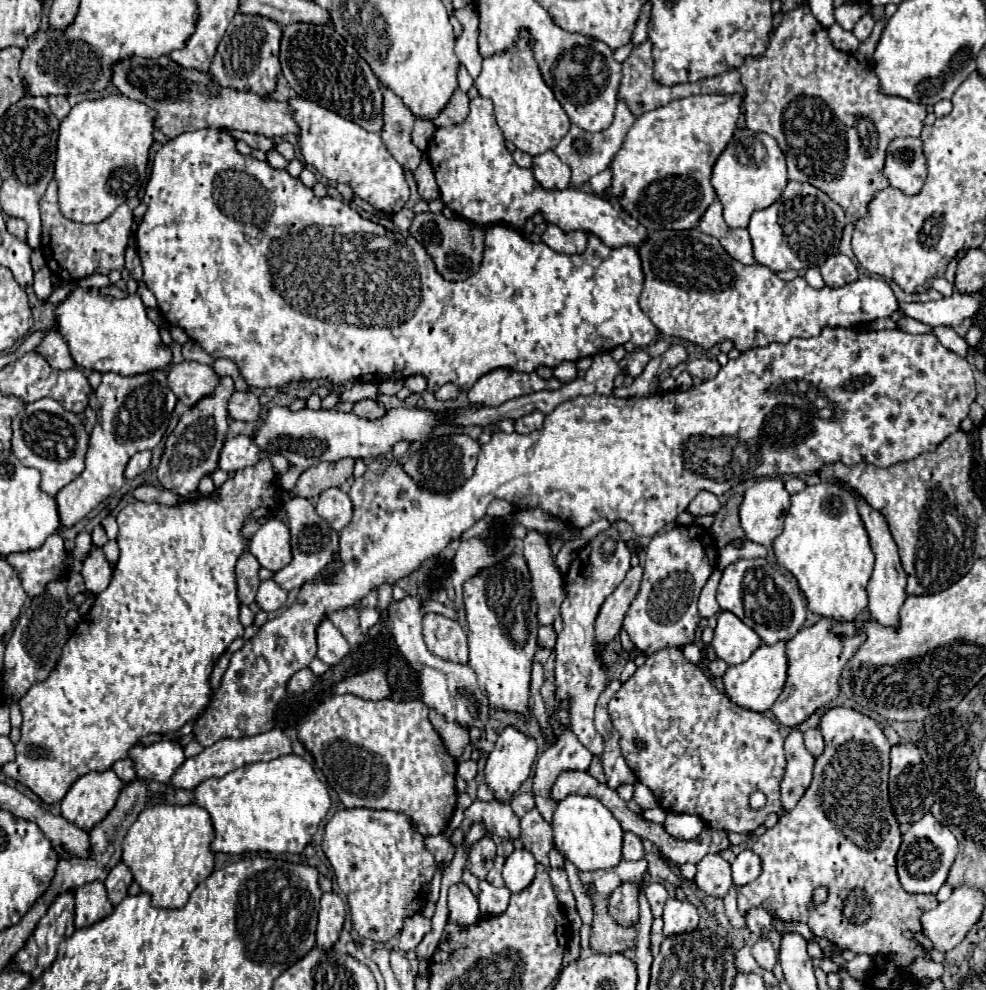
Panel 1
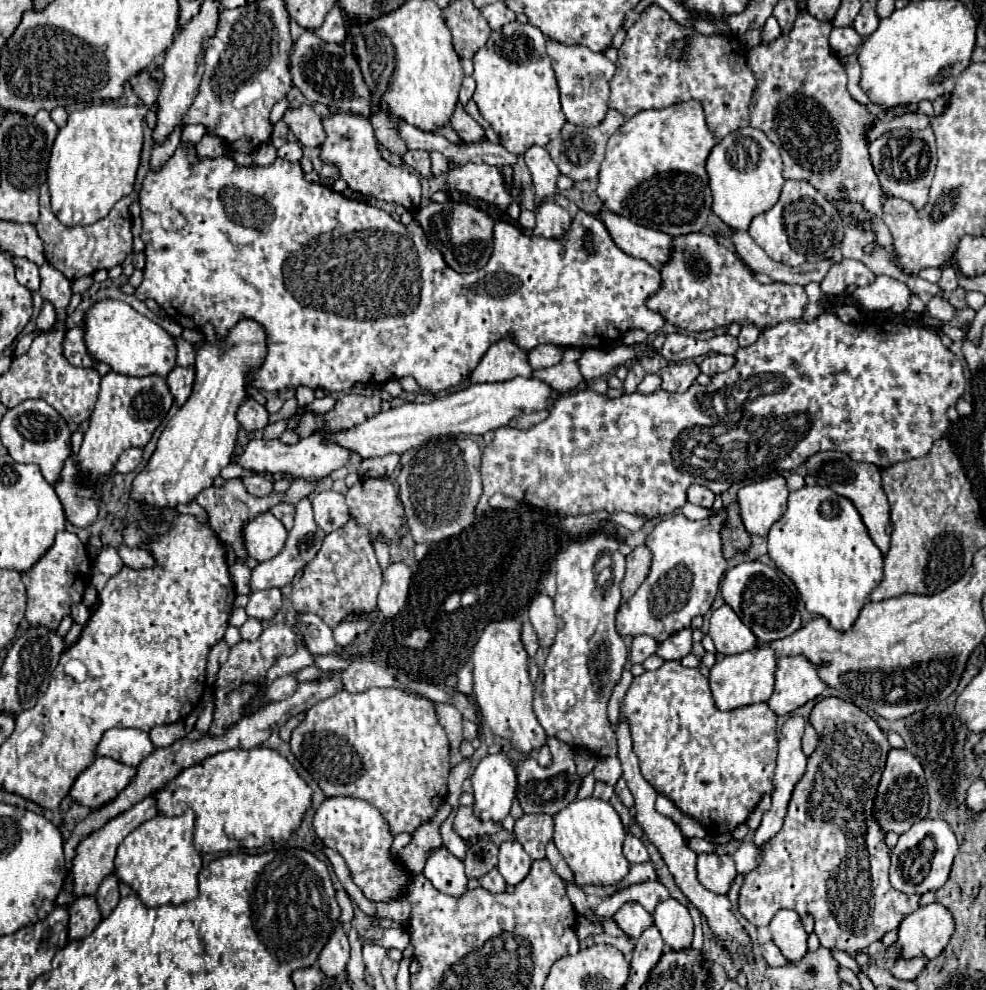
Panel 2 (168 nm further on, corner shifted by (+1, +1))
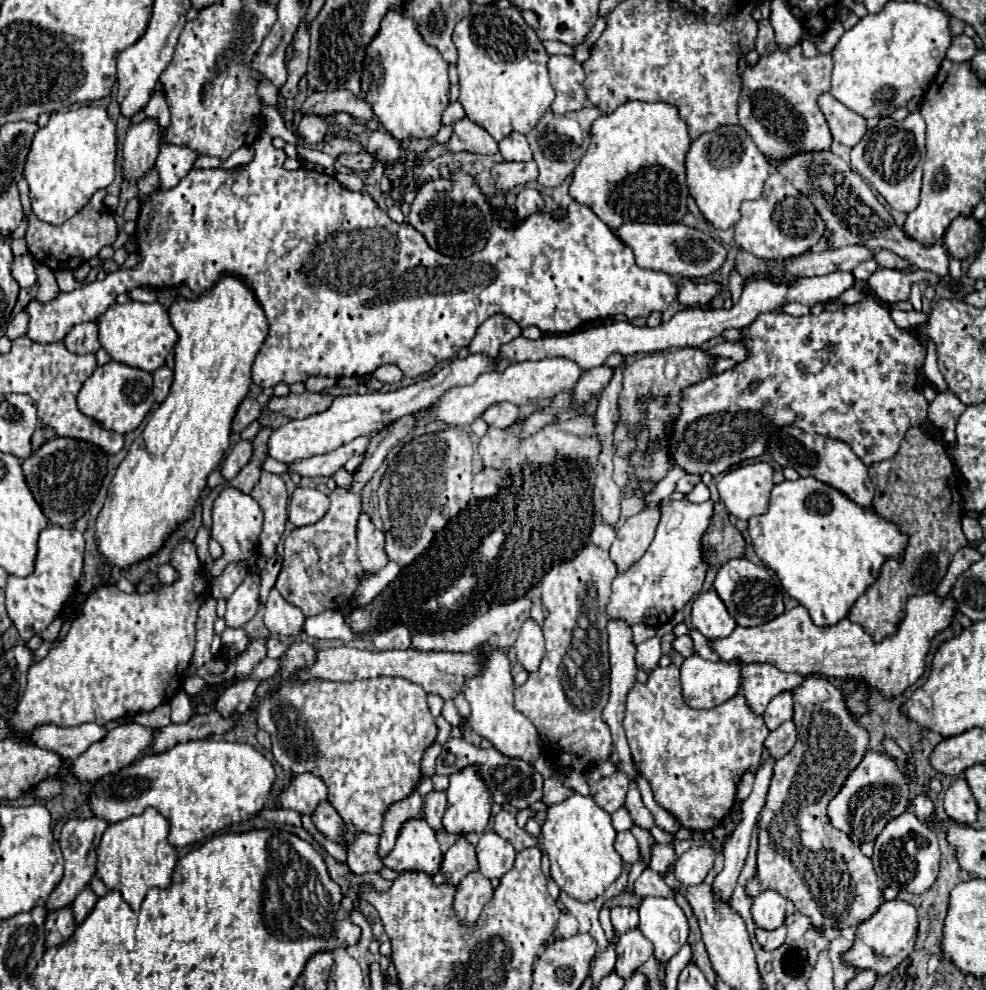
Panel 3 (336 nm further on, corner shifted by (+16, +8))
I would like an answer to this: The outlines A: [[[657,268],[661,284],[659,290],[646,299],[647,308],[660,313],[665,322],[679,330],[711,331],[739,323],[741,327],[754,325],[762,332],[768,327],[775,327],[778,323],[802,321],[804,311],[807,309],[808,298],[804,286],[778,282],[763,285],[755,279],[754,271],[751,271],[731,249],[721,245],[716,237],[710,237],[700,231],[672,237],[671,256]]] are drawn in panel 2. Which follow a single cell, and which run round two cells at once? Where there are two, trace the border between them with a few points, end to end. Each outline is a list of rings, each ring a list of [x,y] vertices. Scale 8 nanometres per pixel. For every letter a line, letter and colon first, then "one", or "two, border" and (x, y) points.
A: one

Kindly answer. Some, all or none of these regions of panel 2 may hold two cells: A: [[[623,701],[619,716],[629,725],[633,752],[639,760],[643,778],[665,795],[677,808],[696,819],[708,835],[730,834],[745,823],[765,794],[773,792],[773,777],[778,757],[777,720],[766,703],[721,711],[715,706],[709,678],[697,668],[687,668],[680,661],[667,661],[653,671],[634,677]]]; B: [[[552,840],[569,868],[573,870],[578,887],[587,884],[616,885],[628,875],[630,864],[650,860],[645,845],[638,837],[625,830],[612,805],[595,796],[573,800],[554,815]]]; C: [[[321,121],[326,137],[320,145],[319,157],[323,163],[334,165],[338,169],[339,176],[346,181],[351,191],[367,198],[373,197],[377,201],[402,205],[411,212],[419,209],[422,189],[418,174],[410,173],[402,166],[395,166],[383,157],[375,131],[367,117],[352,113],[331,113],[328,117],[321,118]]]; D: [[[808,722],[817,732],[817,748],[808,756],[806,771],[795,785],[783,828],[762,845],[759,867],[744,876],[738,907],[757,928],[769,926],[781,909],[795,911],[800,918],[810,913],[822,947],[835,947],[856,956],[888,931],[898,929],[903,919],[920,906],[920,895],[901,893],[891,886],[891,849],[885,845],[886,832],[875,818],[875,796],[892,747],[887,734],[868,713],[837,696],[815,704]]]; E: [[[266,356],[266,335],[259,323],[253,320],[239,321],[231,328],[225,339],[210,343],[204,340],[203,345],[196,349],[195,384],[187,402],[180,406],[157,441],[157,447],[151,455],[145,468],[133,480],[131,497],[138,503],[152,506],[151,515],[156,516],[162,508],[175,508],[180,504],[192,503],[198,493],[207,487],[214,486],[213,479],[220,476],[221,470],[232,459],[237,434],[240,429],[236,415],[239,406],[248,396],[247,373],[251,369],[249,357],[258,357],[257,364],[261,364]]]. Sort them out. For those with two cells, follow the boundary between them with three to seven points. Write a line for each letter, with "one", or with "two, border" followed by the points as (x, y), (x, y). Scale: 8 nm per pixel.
A: one
B: two, border (628, 833), (623, 839), (621, 850), (630, 863)
C: one
D: one
E: one

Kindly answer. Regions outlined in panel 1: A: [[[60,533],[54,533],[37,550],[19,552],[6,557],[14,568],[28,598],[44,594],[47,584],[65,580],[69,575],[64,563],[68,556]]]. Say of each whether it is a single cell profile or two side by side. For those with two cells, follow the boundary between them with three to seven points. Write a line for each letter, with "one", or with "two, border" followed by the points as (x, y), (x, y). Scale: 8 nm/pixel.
A: one

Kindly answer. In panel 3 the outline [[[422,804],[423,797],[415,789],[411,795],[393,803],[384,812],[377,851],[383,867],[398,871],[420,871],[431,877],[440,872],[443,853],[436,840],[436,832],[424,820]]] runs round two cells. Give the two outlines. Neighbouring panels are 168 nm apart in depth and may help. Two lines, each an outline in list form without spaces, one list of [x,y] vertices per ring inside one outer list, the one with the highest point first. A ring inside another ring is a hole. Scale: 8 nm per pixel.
[[[416,789],[411,795],[406,796],[403,800],[393,803],[388,810],[384,812],[382,831],[379,833],[378,857],[384,861],[393,850],[396,843],[398,832],[406,820],[412,818],[423,818],[422,814],[423,797],[420,796]]]
[[[423,818],[406,820],[398,832],[396,843],[383,867],[398,871],[420,871],[429,876],[440,872],[443,853],[436,832]]]

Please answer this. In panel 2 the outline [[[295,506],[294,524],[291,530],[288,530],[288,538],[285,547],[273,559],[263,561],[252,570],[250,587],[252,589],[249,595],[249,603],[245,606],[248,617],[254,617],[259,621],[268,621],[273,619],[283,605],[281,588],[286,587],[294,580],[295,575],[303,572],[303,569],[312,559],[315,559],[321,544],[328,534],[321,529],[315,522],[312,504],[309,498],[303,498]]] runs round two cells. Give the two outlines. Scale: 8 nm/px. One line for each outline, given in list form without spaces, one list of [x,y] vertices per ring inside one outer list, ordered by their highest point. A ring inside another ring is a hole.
[[[303,498],[295,506],[294,524],[288,530],[288,538],[285,547],[273,559],[263,561],[252,570],[250,587],[252,591],[269,588],[286,587],[294,580],[295,575],[303,572],[303,569],[312,559],[315,559],[321,544],[328,534],[315,522],[312,504],[309,498]]]
[[[279,588],[252,591],[248,597],[249,603],[244,608],[247,616],[262,622],[269,622],[270,619],[273,619],[283,605],[282,593]]]

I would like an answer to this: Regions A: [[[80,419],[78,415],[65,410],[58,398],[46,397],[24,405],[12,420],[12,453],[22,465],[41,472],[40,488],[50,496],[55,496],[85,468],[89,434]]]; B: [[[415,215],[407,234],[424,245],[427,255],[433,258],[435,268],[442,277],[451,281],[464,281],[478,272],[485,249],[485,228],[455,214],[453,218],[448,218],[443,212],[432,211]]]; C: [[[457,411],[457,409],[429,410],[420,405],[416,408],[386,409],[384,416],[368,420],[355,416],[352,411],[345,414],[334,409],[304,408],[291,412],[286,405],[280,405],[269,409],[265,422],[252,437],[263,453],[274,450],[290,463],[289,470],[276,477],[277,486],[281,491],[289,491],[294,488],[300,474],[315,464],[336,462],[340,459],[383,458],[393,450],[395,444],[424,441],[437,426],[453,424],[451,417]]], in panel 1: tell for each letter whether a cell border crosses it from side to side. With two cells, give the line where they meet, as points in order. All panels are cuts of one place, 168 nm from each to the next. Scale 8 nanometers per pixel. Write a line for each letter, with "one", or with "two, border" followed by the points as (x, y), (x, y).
A: one
B: one
C: one

